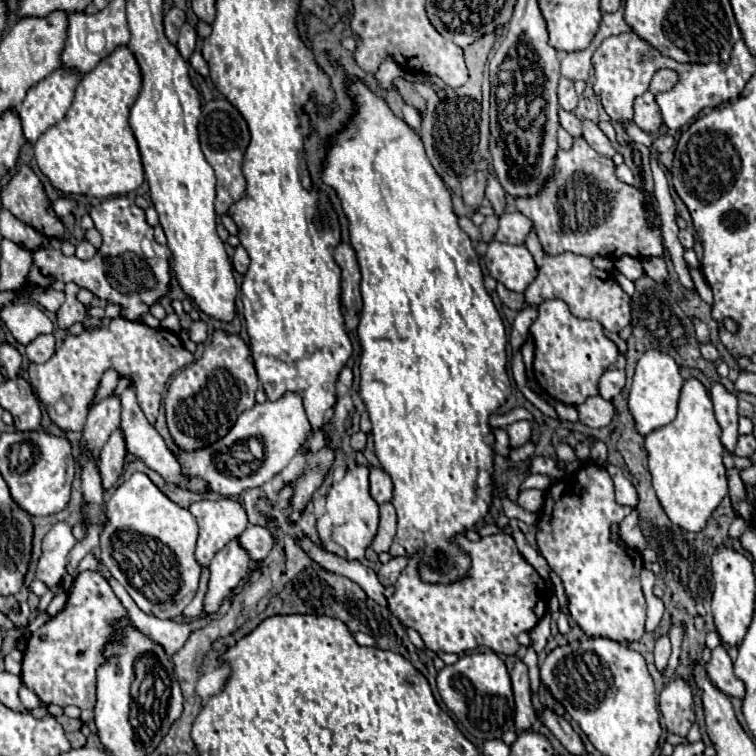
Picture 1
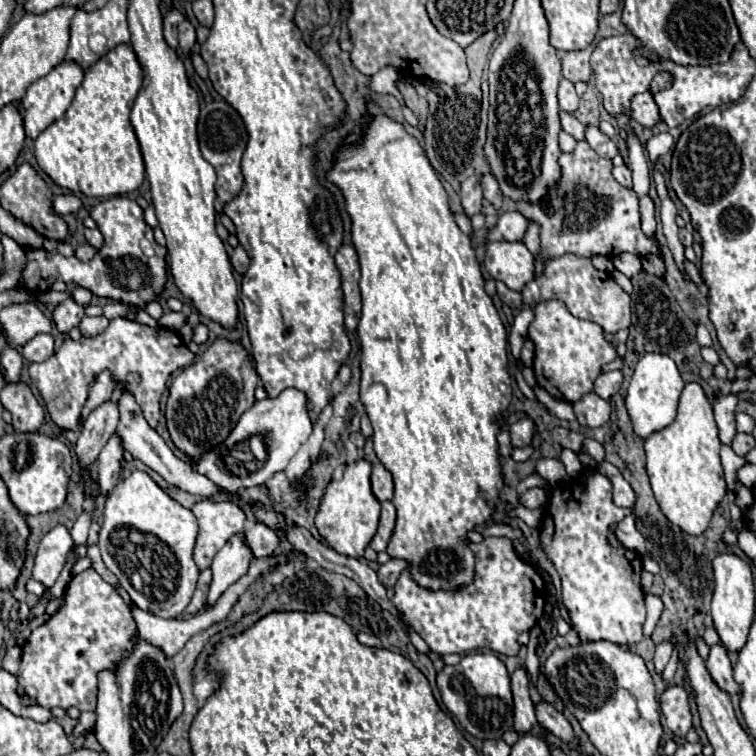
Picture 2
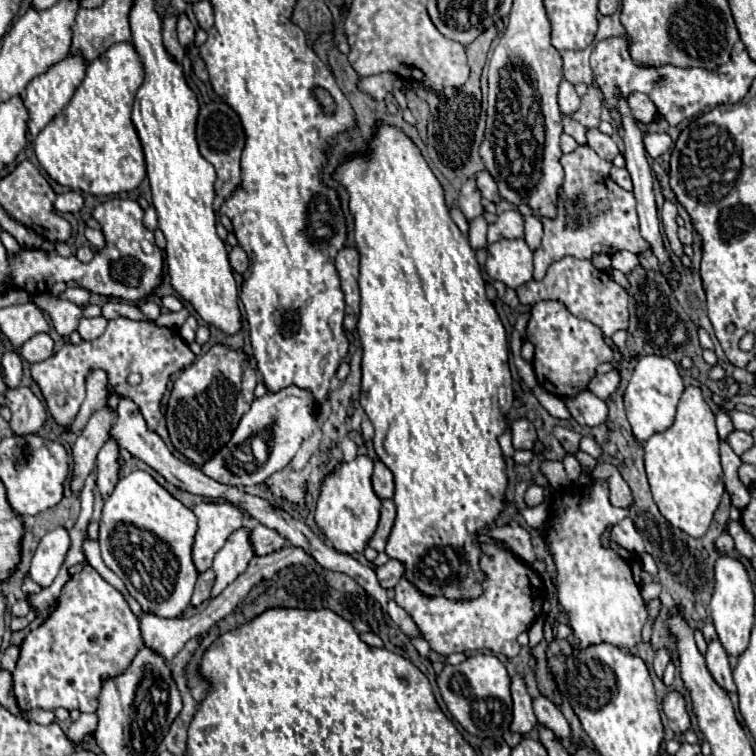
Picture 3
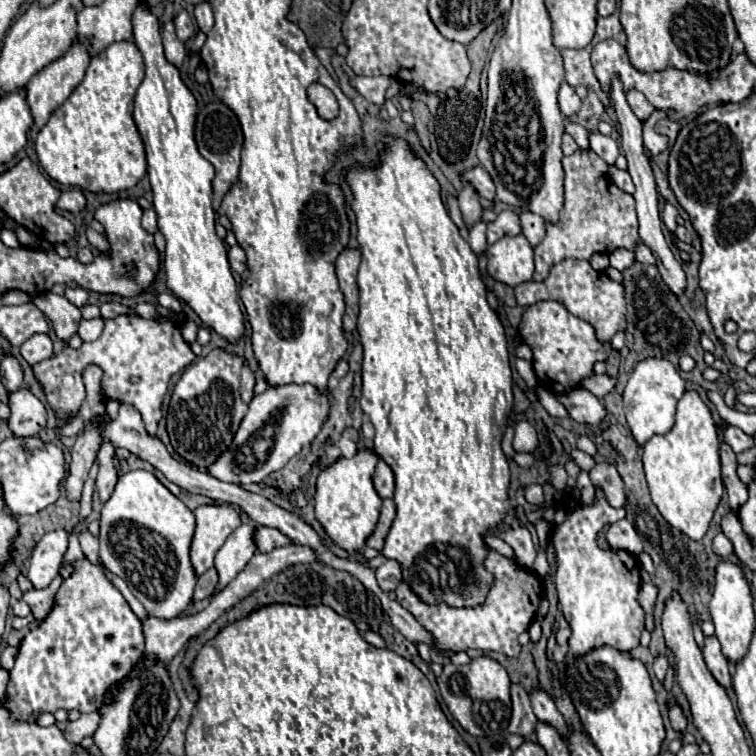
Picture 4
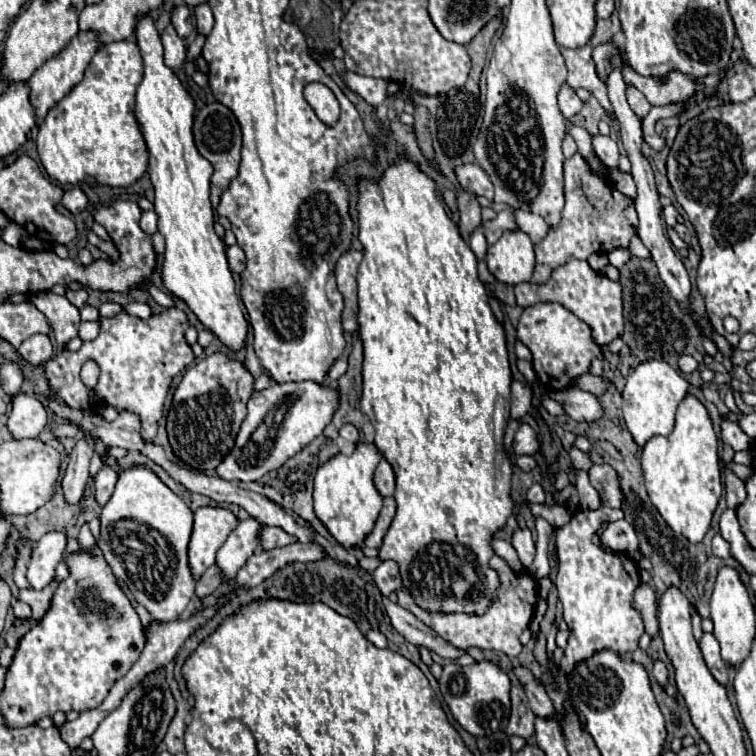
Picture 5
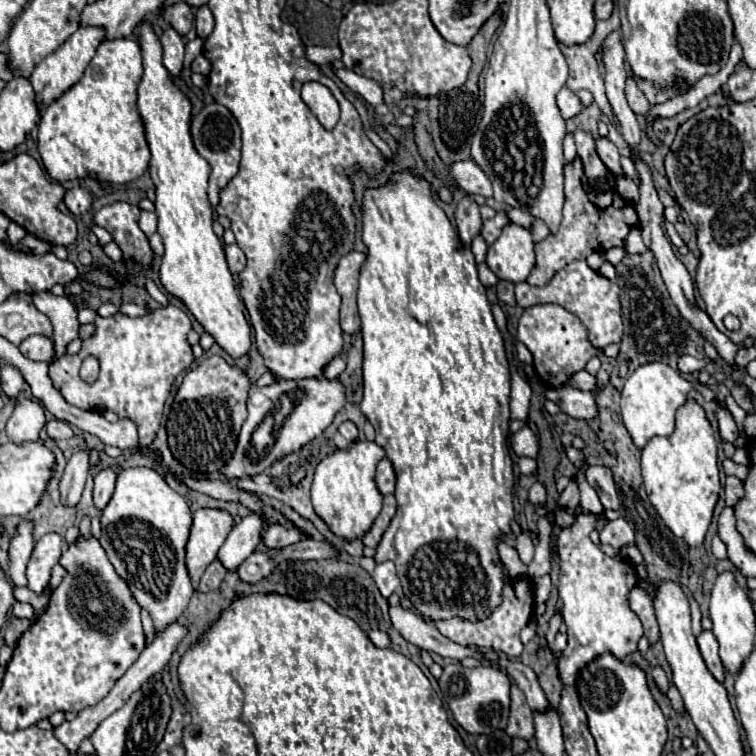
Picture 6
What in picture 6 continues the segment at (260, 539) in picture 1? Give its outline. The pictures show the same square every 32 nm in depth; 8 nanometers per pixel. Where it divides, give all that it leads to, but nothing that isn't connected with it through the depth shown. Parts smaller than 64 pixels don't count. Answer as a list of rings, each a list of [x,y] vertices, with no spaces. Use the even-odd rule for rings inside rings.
[[[266,526],[262,540],[268,548],[284,548],[300,540],[300,530],[288,530],[284,526]]]

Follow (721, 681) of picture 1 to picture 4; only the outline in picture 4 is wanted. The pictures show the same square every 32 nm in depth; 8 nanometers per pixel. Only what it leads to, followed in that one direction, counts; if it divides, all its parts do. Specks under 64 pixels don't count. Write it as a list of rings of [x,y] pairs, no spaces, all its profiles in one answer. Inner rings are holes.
[[[712,636],[712,638],[706,638],[702,652],[704,652],[706,666],[708,666],[708,670],[712,672],[712,676],[716,678],[716,682],[718,682],[720,686],[724,686],[726,690],[734,688],[734,686],[732,686],[730,668],[728,668],[728,660],[726,660],[726,656],[722,654],[720,642],[718,642],[714,636]]]

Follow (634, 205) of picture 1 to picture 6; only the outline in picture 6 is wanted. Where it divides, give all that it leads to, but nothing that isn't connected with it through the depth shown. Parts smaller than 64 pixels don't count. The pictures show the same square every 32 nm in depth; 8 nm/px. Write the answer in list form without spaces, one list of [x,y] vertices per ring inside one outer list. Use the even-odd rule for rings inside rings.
[[[580,156],[564,166],[566,176],[566,206],[564,218],[556,234],[548,234],[542,242],[535,244],[536,264],[528,284],[544,286],[552,280],[552,274],[570,260],[588,258],[592,252],[606,252],[614,246],[626,246],[626,238],[632,228],[638,226],[638,214],[632,202],[624,200],[616,190],[612,192],[612,200],[608,200],[608,190],[602,190],[596,180],[590,180],[584,174],[584,166]]]

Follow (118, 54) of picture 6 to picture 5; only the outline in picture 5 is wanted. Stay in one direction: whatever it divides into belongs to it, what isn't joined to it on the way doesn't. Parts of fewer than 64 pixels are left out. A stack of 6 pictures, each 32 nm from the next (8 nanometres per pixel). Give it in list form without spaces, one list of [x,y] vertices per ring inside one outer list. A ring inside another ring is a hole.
[[[132,40],[110,42],[94,54],[84,80],[48,112],[40,126],[38,156],[50,178],[60,184],[126,188],[144,176],[148,150],[134,118],[134,98],[142,76],[142,56]]]

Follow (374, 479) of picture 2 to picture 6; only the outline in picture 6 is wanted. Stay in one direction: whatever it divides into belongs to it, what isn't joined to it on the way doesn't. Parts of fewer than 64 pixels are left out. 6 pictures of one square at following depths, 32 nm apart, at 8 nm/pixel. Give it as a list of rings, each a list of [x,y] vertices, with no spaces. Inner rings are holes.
[[[382,458],[376,468],[376,486],[386,496],[386,494],[394,494],[394,484],[396,484],[394,468],[388,458]]]

